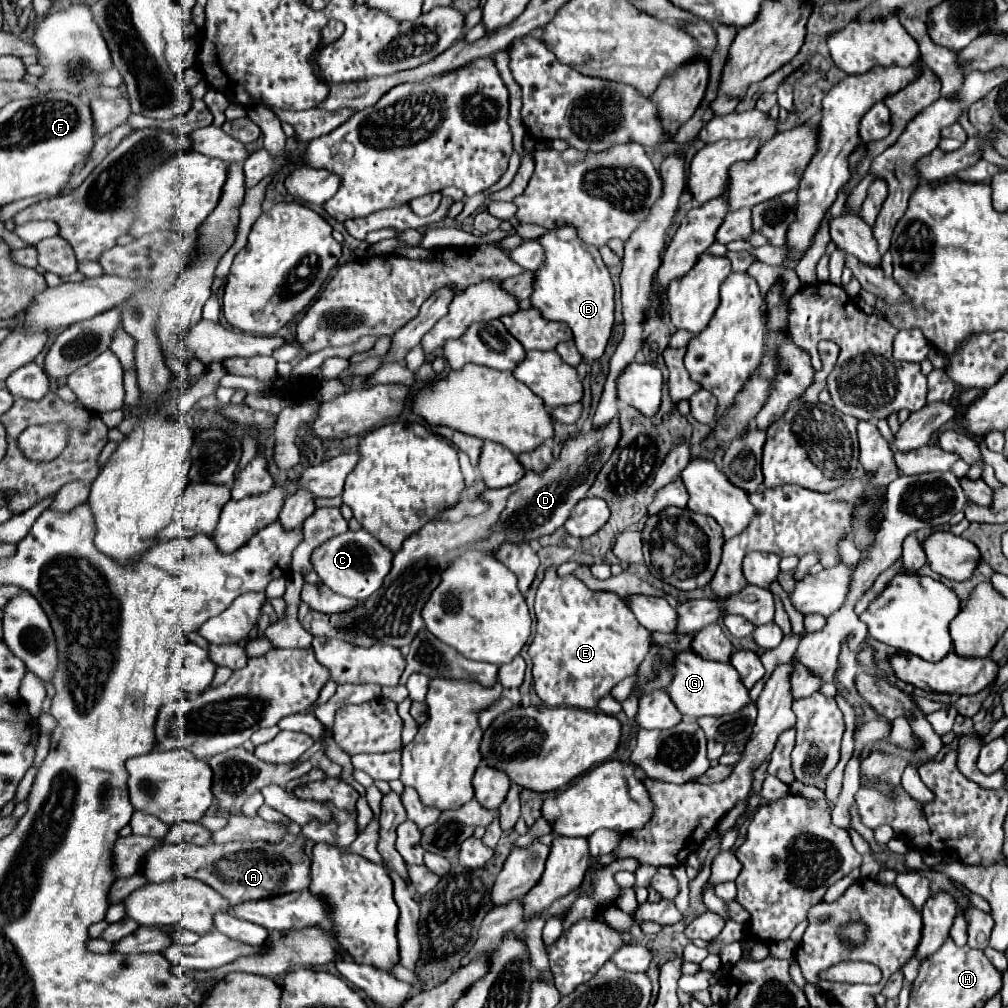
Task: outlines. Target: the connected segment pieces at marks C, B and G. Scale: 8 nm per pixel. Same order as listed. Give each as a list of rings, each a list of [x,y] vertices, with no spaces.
[[[365,529],[337,535],[327,543],[323,543],[319,549],[315,549],[311,555],[313,571],[321,577],[321,581],[329,589],[359,601],[365,601],[365,597],[371,597],[383,585],[385,575],[391,571],[391,561],[393,561],[393,553],[387,547],[383,547]]]
[[[573,227],[553,229],[539,239],[545,247],[545,263],[535,271],[535,291],[531,295],[533,307],[537,307],[549,321],[563,321],[569,325],[575,337],[575,345],[583,357],[583,363],[597,361],[611,335],[613,327],[613,281],[607,265],[601,261],[599,251],[593,245],[583,243]]]
[[[685,649],[677,653],[673,665],[671,665],[673,679],[665,687],[671,701],[677,705],[679,713],[691,719],[703,717],[703,715],[727,715],[739,711],[743,705],[751,703],[749,691],[739,681],[739,673],[735,673],[731,663],[719,663],[709,661],[693,653],[693,649]]]

